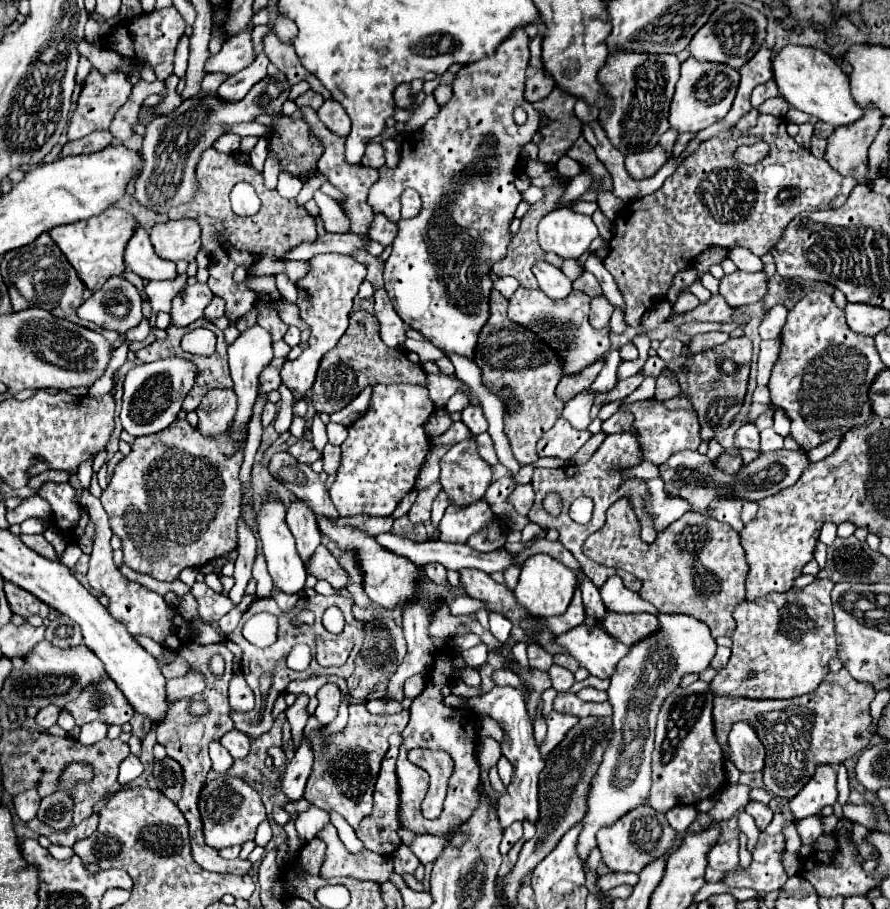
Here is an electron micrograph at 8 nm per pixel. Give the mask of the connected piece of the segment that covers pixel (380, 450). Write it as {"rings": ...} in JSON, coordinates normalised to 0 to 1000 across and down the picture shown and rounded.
{"rings":[[[419,425],[412,453],[390,469],[392,480],[383,488],[383,513],[370,537],[383,568],[439,568],[448,550],[464,539],[482,497],[482,482],[475,469],[487,453],[489,444],[478,425]]]}

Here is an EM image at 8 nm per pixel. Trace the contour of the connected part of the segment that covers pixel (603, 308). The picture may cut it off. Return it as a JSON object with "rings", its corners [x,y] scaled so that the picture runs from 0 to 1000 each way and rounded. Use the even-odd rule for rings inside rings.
{"rings":[[[680,326],[666,328],[664,330],[664,343],[662,343],[662,354],[669,363],[684,363],[684,352],[689,345],[689,337],[684,334],[684,330]]]}

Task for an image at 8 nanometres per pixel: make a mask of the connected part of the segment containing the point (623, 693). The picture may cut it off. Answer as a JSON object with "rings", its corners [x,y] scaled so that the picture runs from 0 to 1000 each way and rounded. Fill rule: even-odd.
{"rings":[[[738,675],[740,693],[713,706],[707,719],[693,730],[687,755],[682,759],[684,774],[689,777],[689,818],[680,825],[675,845],[662,871],[662,889],[655,900],[651,920],[651,937],[657,948],[669,933],[669,917],[680,906],[698,900],[707,889],[716,889],[727,878],[731,867],[731,827],[738,799],[738,785],[747,768],[763,757],[763,750],[774,739],[790,739],[806,715],[806,708],[792,684],[774,675]]]}

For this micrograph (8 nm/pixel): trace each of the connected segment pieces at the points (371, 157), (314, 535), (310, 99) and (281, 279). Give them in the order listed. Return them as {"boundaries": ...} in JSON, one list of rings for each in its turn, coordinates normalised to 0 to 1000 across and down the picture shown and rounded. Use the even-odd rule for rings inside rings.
{"boundaries":[[[[415,156],[410,172],[408,172],[408,180],[417,183],[417,185],[428,185],[433,183],[433,163],[426,156]]],[[[338,550],[329,552],[322,561],[322,579],[334,596],[334,607],[338,616],[345,620],[354,607],[354,603],[361,598],[361,583],[356,583],[356,568],[352,561],[340,554]]],[[[345,99],[343,103],[338,103],[334,110],[331,110],[331,114],[334,117],[349,117],[349,119],[354,119],[354,121],[358,121],[358,117],[363,114],[363,106],[358,103],[358,101],[352,101],[352,99]]],[[[311,301],[309,304],[309,310],[311,310],[311,319],[313,323],[327,332],[327,334],[334,334],[334,315],[329,310],[325,310],[325,306],[320,301]]]]}

